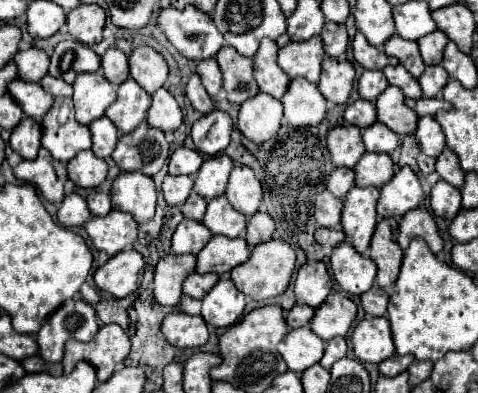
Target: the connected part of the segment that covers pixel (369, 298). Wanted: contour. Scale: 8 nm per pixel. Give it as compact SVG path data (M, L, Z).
M373 285L369 291L365 291L361 295L361 307L367 315L371 317L379 317L379 315L385 315L387 311L387 301L389 301L389 295L385 293L385 289Z

